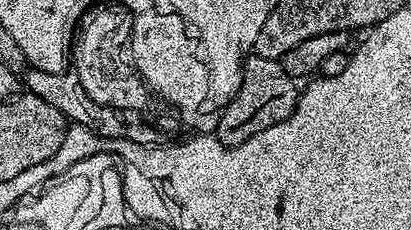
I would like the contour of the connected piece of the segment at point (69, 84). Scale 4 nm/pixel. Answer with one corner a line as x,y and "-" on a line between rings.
29,68
23,75
23,86
28,93
39,96
39,100
47,100
47,104
59,108
59,112
63,112
66,120
78,127
91,130
94,134
104,138
126,138
132,142
140,142
145,148
154,145
154,143
152,144
153,137
157,134
155,127
148,126
141,118
129,118
133,116
115,110
112,106
100,106
97,102
92,102
72,73
56,74
55,72
39,72

